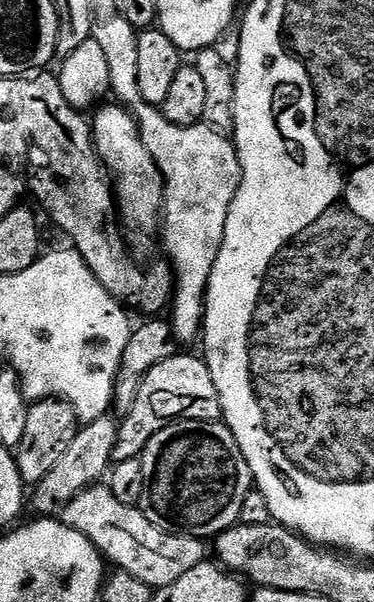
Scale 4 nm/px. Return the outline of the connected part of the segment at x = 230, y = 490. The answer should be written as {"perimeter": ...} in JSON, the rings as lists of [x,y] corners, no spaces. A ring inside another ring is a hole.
{"perimeter":[[[178,419],[165,428],[160,429],[151,439],[151,443],[147,443],[147,447],[140,455],[141,466],[143,467],[143,483],[147,494],[148,512],[156,518],[157,526],[164,530],[175,533],[187,533],[191,537],[199,537],[202,539],[216,538],[218,533],[227,531],[231,526],[238,524],[241,520],[241,512],[243,511],[243,499],[247,499],[249,490],[254,488],[255,482],[253,472],[247,463],[247,459],[243,455],[243,451],[239,451],[239,443],[235,439],[233,432],[225,426],[221,421],[190,421],[188,419]]]}

